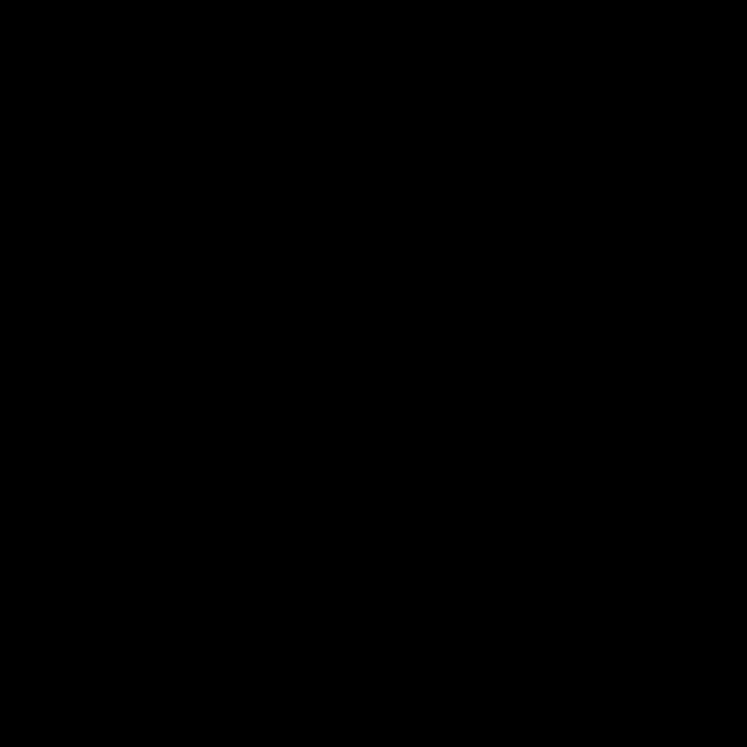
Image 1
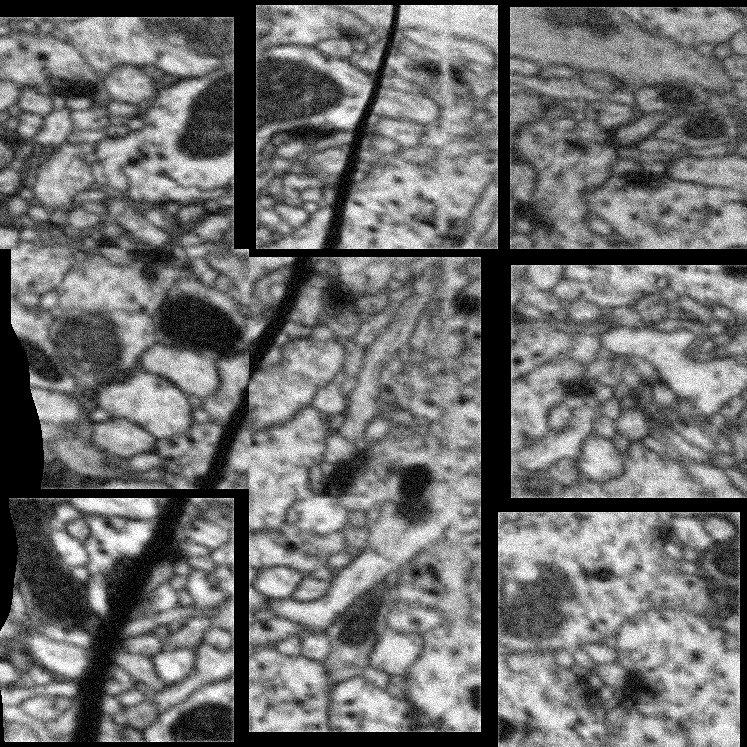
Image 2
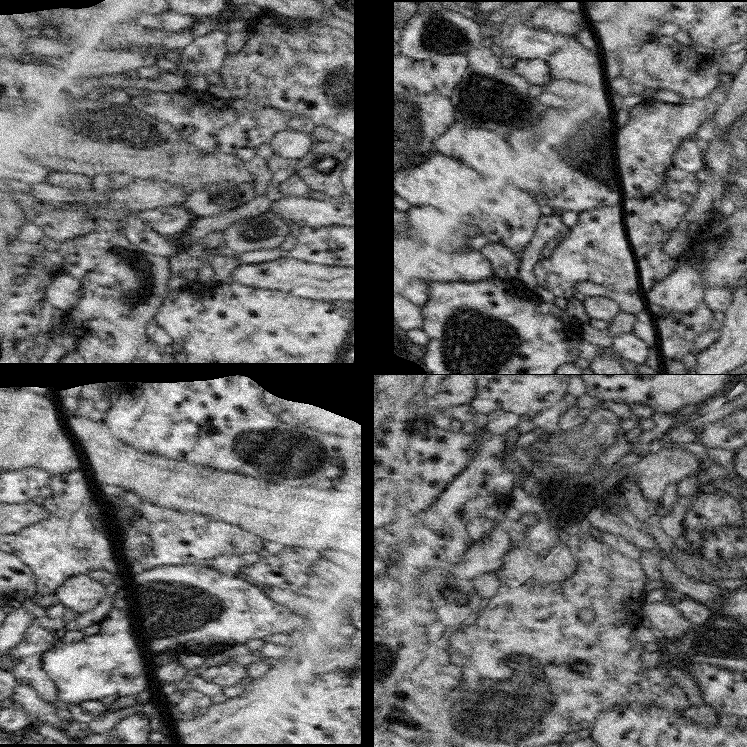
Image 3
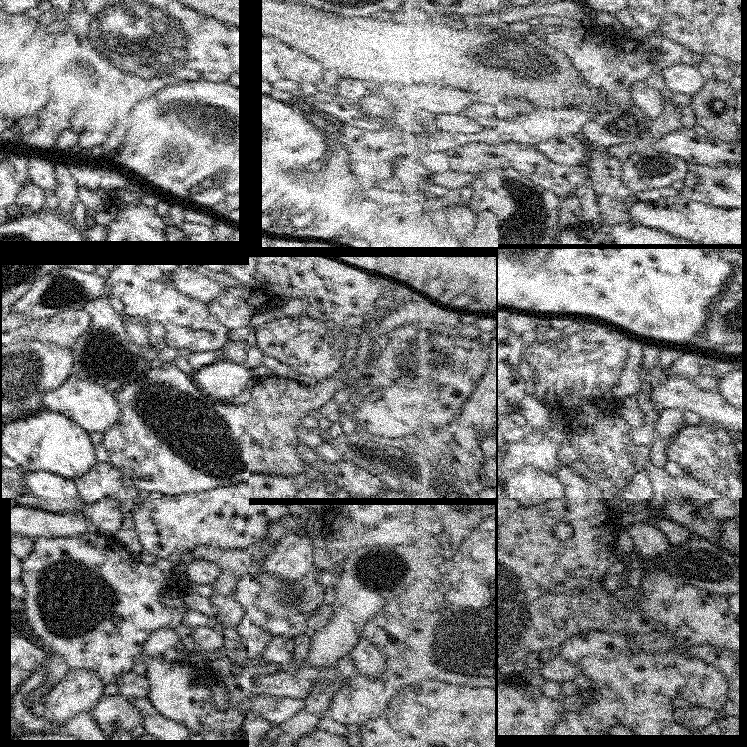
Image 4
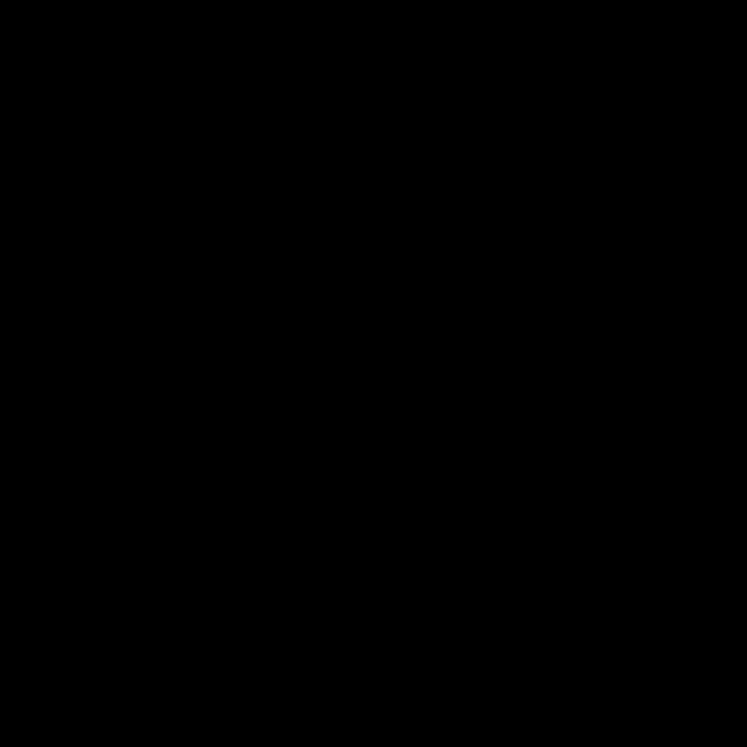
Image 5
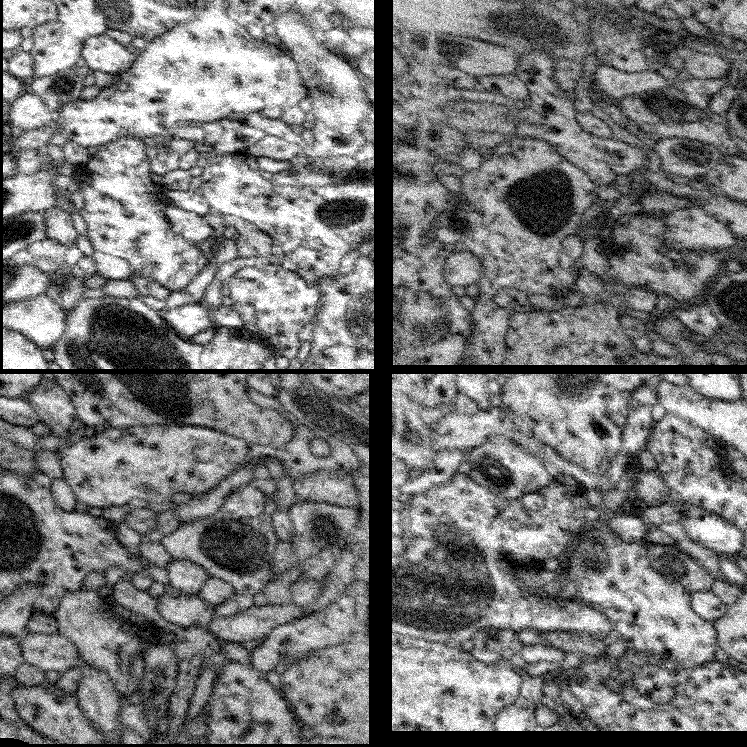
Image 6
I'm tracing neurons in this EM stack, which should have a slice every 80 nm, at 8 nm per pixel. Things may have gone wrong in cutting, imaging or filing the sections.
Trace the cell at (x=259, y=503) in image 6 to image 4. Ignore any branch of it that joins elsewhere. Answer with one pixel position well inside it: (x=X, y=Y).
(x=292, y=558)

